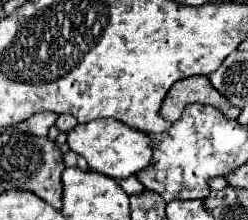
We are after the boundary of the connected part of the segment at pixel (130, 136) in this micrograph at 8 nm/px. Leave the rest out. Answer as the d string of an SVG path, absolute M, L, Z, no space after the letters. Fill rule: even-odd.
M95 119L85 125L77 125L69 131L67 145L71 151L83 155L93 171L99 171L113 179L127 179L153 163L151 137L143 131L127 127L117 119Z

